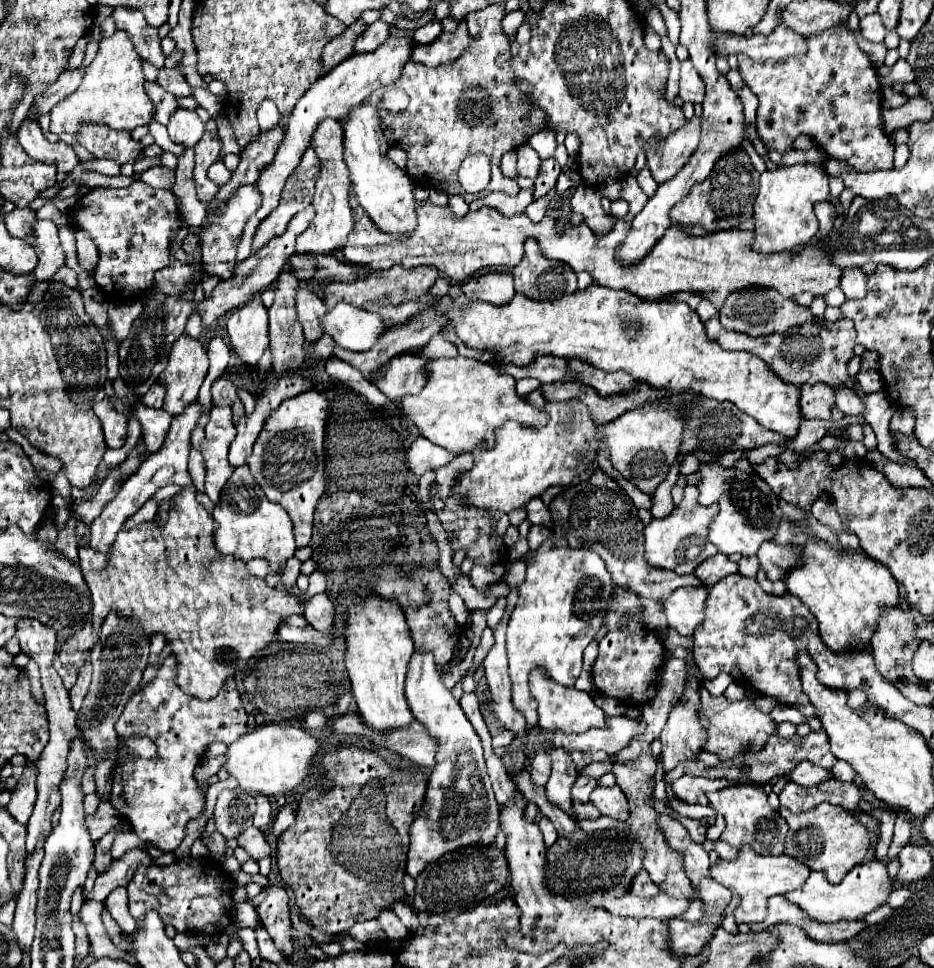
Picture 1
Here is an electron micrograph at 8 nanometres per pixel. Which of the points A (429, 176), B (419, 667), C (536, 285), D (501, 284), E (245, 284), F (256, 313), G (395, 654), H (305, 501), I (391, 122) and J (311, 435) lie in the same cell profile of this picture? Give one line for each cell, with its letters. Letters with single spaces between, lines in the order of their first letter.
A I
B
C
D
E
F
G
H J

